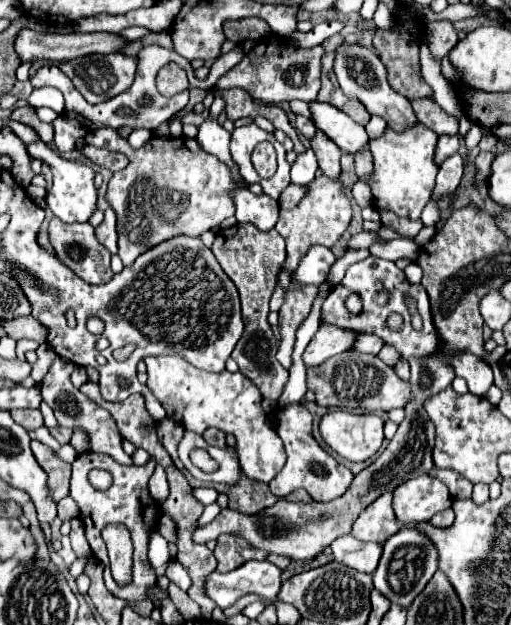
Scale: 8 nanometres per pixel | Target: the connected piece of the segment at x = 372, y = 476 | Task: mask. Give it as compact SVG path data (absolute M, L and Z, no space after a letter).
M410 359L410 373L412 373L410 375L412 393L410 393L410 401L404 405L406 415L402 423L398 425L396 435L392 437L388 447L378 455L378 459L372 465L368 465L364 471L354 475L354 481L350 483L348 491L342 497L330 503L310 503L310 505L278 499L272 507L266 507L264 511L254 513L254 515L244 515L240 511L222 509L212 523L194 531L194 541L206 543L210 539L218 539L218 535L222 533L230 533L230 535L238 535L246 539L254 549L286 555L292 561L308 561L308 559L314 559L318 553L322 553L336 537L350 533L350 527L360 515L360 511L366 509L382 493L394 491L400 483L408 479L428 475L434 469L434 461L432 461L434 425L424 411L424 401L444 391L452 383L454 371L450 371L450 365L446 363L446 359Z

